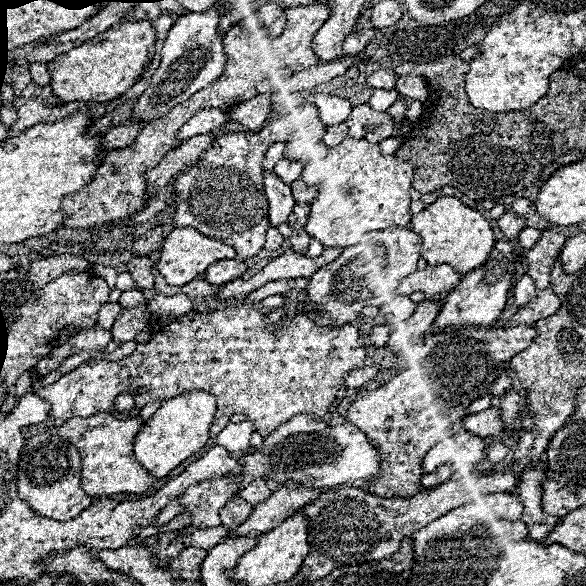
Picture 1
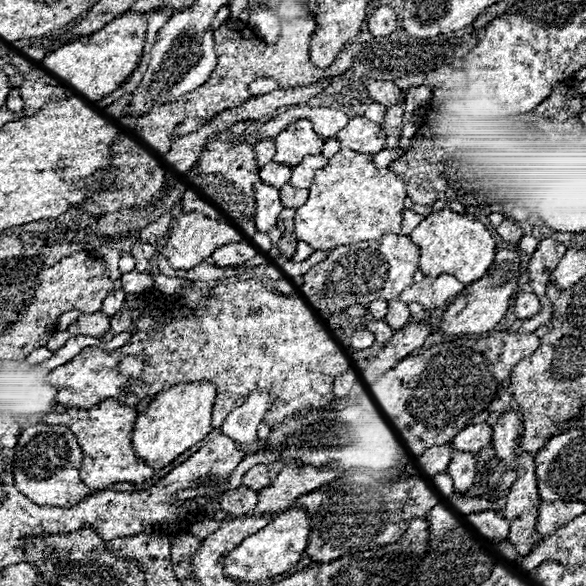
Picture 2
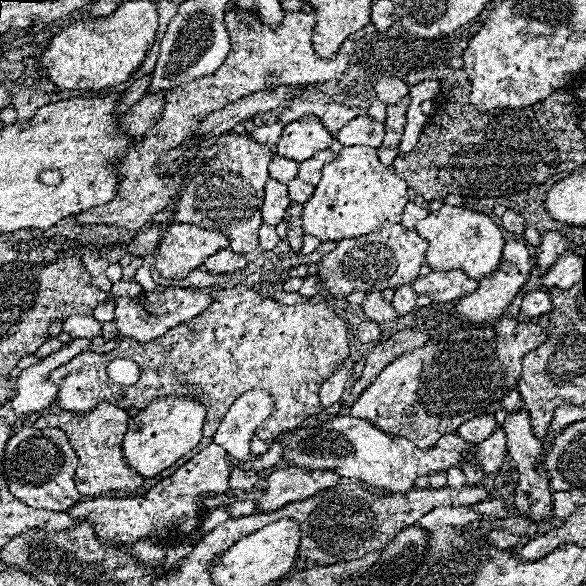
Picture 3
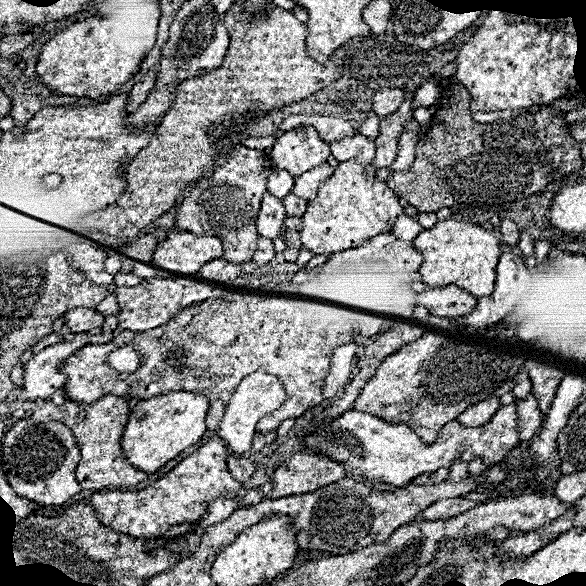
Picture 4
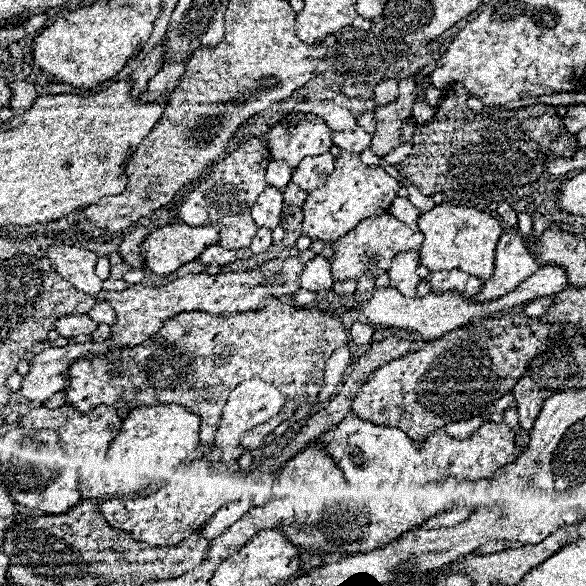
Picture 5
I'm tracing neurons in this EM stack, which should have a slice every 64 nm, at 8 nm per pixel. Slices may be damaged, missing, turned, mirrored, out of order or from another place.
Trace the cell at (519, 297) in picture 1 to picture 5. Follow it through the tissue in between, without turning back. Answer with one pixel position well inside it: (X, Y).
(538, 307)

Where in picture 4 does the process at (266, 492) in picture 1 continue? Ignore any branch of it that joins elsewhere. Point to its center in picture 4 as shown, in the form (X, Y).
(243, 470)

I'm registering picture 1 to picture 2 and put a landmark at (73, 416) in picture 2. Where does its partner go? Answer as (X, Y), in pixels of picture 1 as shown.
(72, 426)

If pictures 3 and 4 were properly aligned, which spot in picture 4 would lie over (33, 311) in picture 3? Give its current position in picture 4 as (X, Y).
(35, 306)

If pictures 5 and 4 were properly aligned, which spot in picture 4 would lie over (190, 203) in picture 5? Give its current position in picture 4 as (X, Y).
(193, 210)

